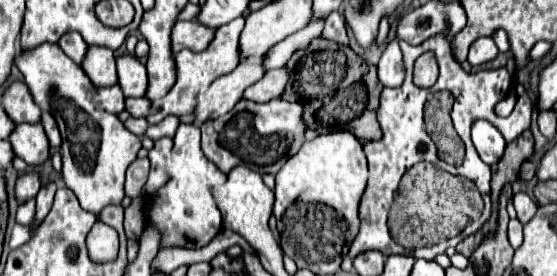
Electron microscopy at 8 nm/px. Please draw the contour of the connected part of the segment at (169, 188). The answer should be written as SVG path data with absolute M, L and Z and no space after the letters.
M180 124L174 136L174 146L168 162L168 182L154 194L144 196L144 218L154 230L160 232L160 248L172 246L206 246L222 228L222 216L216 208L210 188L226 180L200 150L200 128L194 124Z

